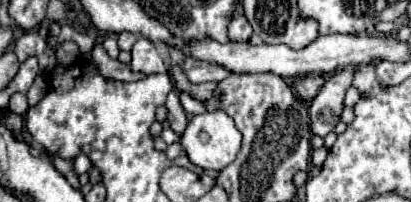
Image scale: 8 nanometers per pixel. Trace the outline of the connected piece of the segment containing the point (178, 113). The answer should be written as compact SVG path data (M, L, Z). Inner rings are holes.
M171 90L171 92L169 92L165 106L169 108L167 118L169 118L169 122L171 122L173 132L181 136L183 130L187 128L187 116L185 116L185 110L183 110L183 106L181 106L181 102L179 102L179 92L177 92L177 90Z

